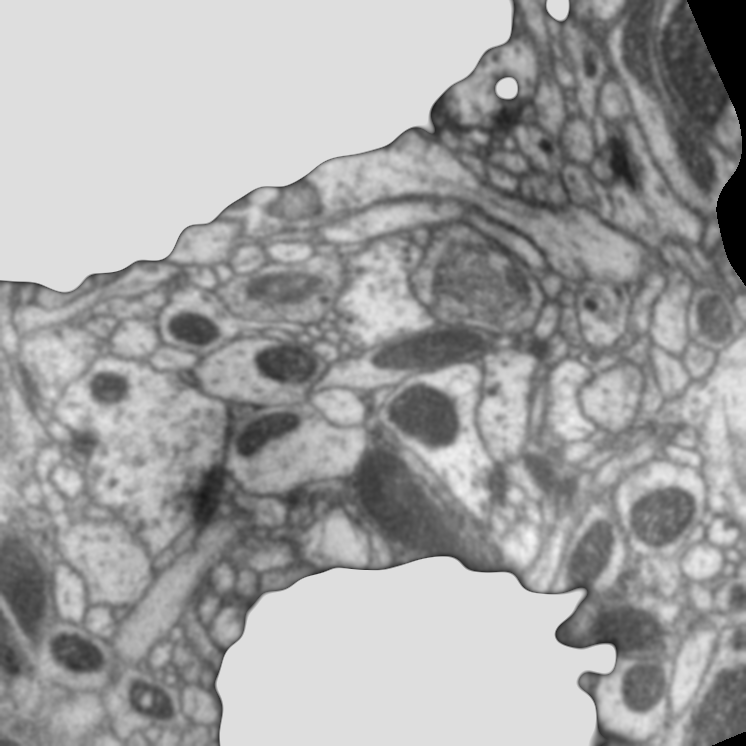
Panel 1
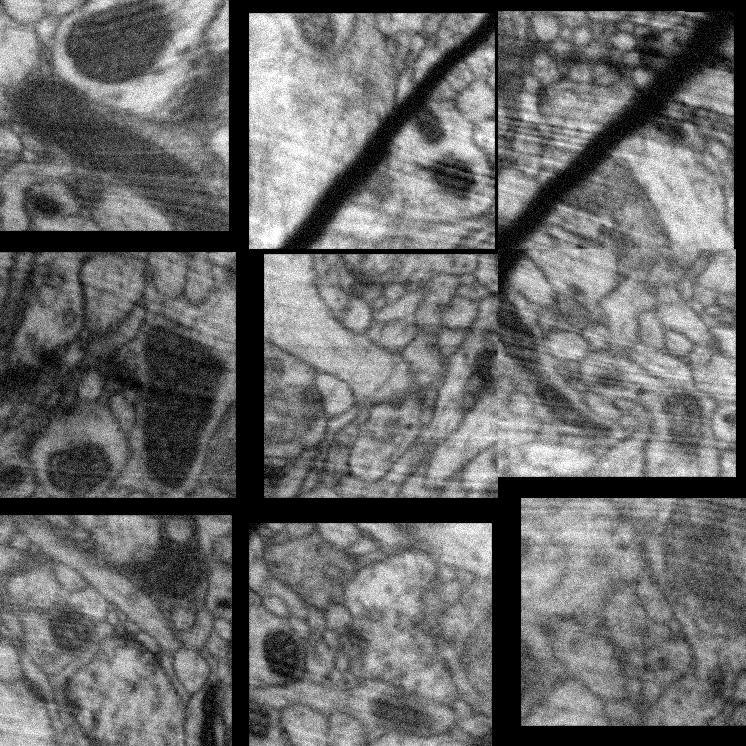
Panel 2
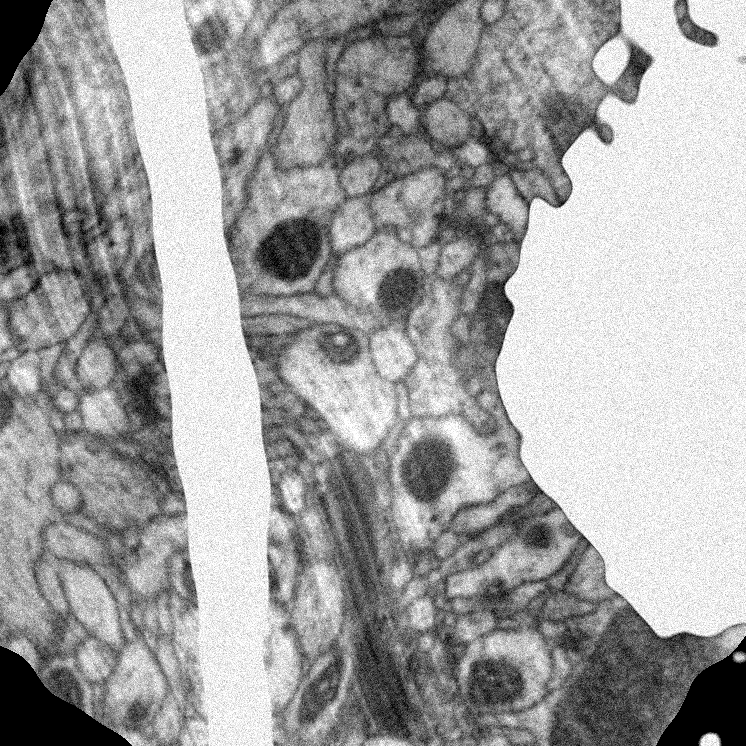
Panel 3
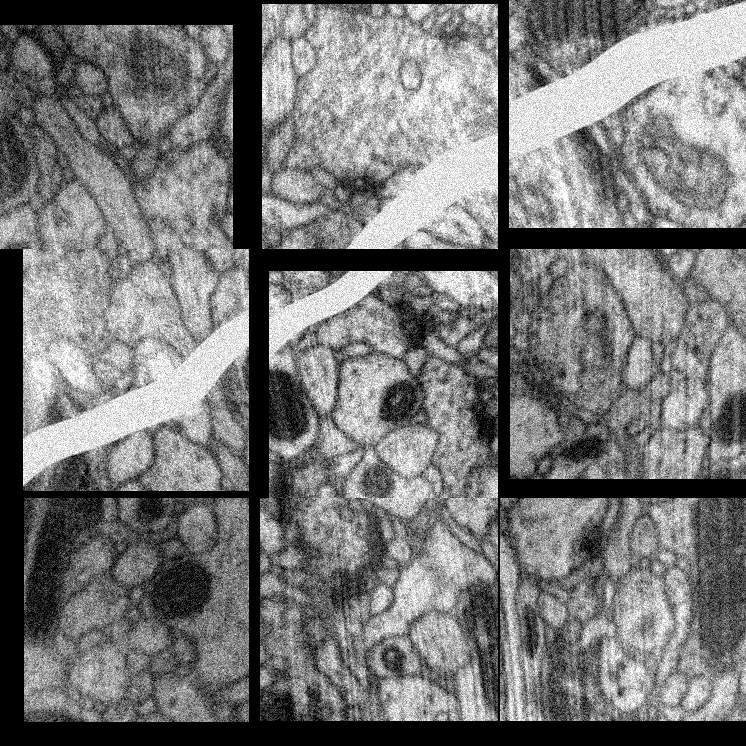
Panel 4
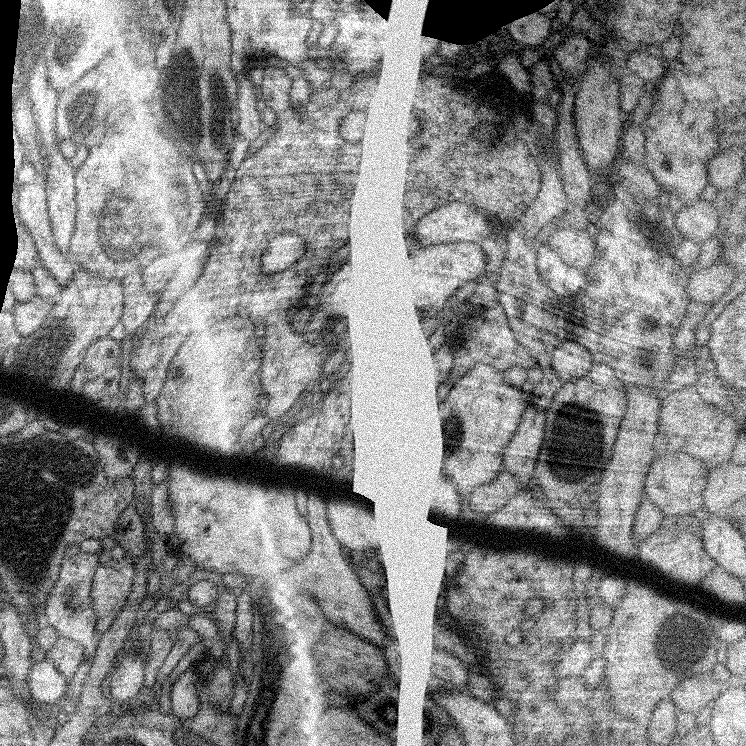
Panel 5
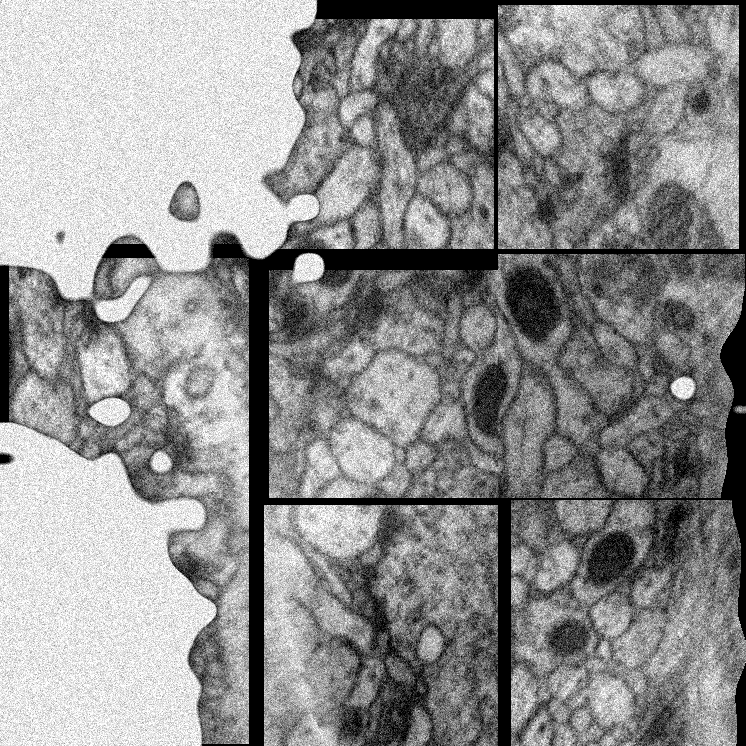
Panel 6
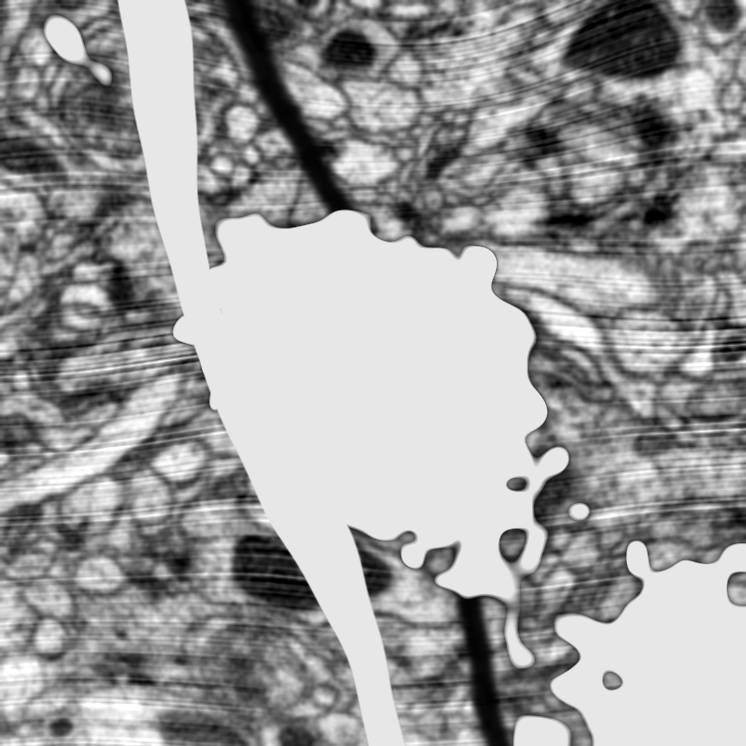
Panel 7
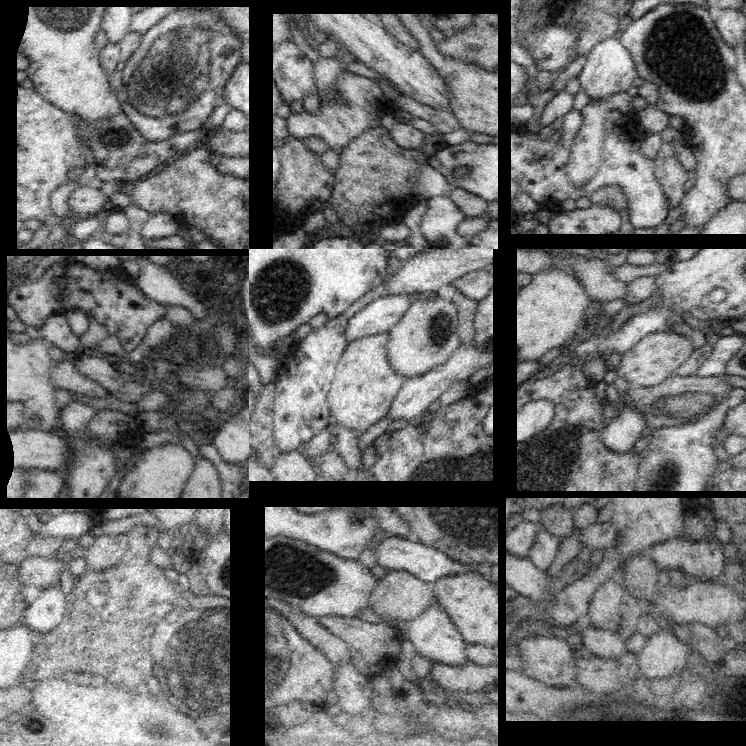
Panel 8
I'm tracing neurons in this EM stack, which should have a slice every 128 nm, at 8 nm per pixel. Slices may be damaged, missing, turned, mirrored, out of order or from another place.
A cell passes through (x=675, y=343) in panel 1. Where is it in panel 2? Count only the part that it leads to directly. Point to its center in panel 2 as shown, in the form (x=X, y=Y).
(x=496, y=416)

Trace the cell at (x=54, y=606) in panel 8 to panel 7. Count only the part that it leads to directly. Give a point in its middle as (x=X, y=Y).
(x=51, y=636)

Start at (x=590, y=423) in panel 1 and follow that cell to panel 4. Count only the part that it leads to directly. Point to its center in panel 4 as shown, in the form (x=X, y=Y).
(x=558, y=523)

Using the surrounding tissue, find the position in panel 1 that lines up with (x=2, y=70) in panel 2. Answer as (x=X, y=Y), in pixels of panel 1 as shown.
(x=348, y=462)

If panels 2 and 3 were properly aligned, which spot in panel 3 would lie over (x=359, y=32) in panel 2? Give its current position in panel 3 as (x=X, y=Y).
(x=255, y=35)

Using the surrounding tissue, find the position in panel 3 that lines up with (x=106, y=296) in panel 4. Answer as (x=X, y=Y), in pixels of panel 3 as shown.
(x=128, y=149)

